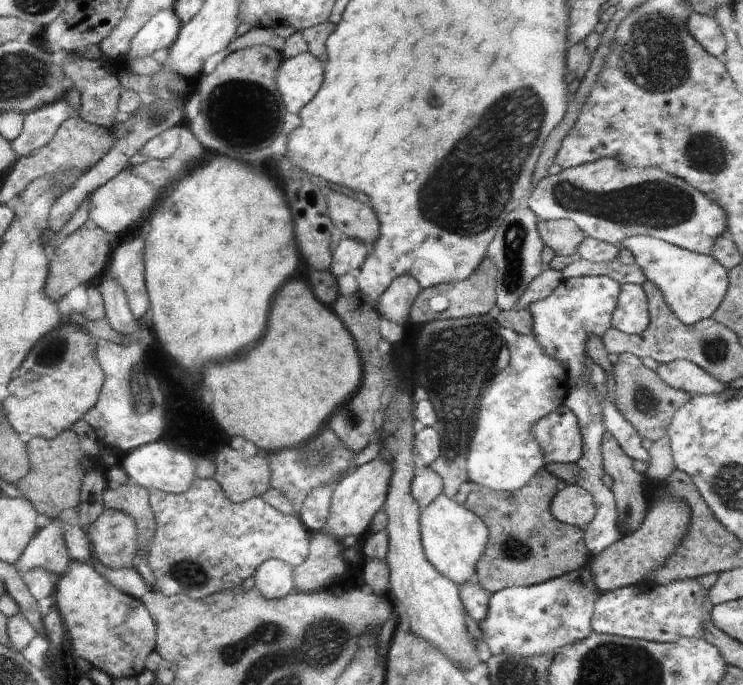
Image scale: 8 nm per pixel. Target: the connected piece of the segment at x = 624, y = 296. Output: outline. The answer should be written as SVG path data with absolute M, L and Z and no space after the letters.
M620 285L616 310L612 313L612 327L626 334L638 335L649 325L649 308L643 285Z

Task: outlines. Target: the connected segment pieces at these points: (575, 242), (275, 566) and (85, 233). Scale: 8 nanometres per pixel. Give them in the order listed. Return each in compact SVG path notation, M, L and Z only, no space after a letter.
M566 219L538 220L537 228L542 242L549 246L556 256L572 256L577 252L583 237L580 227Z
M276 559L267 560L254 573L256 590L268 600L286 597L296 591L292 584L292 580L294 580L292 572L294 572L294 568L288 566L286 562Z
M87 223L64 237L57 248L49 254L50 268L44 284L44 292L52 302L59 302L72 288L90 283L100 272L105 271L110 263L110 242L104 238L106 232L102 228Z

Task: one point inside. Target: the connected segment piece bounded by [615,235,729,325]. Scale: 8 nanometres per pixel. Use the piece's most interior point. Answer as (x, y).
(693, 285)

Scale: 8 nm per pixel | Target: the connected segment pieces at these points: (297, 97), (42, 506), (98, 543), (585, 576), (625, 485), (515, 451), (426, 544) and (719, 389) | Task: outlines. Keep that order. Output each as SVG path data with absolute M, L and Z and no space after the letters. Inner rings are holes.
M308 51L292 58L283 58L276 75L276 88L283 98L287 112L296 114L302 106L306 106L312 100L312 96L318 92L320 84L322 84L322 64Z
M71 429L58 434L58 438L26 439L30 472L18 482L18 490L28 499L40 517L54 519L66 508L77 508L80 504L80 490L86 472L93 466L92 460L82 450L78 435Z
M105 508L90 524L86 533L95 559L106 568L133 568L138 536L136 522L132 516L120 510Z
M587 566L536 586L504 587L491 595L486 618L478 622L483 635L480 641L492 655L547 656L552 659L560 648L584 640L593 632L591 620L600 593Z
M606 431L602 437L600 452L602 452L602 468L604 468L605 474L608 474L613 482L611 491L613 492L617 512L617 525L619 528L622 528L622 530L633 533L640 528L647 513L647 503L644 499L642 488L642 483L645 481L646 476L634 470L632 466L633 460L622 450L616 438L608 431Z
M520 335L516 344L505 345L510 350L510 362L503 370L492 376L490 384L480 388L480 408L478 420L474 427L468 454L466 454L466 468L468 478L472 483L486 486L490 490L515 491L528 484L532 477L544 468L544 456L538 448L536 440L532 438L532 426L562 405L564 399L571 392L571 381L567 369L555 358L544 354L540 344L533 335Z
M442 492L420 515L420 534L424 556L440 574L450 578L457 586L472 580L472 576L476 579L476 562L486 550L488 528L472 510Z
M676 359L660 364L656 374L668 386L676 390L683 390L690 395L712 396L712 394L722 394L726 390L726 387L723 386L724 382L720 382L718 378L712 378L712 374L704 372L700 366L696 366L690 360Z

